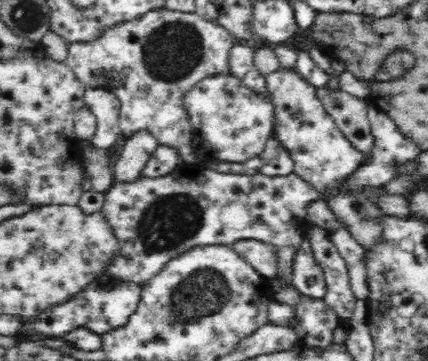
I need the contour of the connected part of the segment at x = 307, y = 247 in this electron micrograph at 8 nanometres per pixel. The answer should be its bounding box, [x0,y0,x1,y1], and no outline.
[289,237,327,300]

